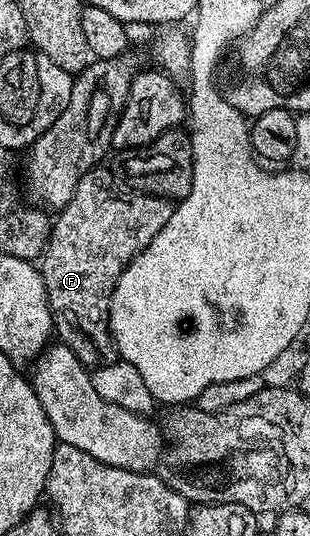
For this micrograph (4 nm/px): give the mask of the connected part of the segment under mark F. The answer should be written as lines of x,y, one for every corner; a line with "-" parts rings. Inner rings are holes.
100,166
89,170
81,182
77,182
77,190
73,190
73,198
63,208
58,209
51,226
51,238
41,257
41,271
48,296
48,308
52,314
54,335
62,344
69,346
73,354
83,364
98,366
116,359
117,353
113,345
113,337
109,327
111,314
111,295
115,289
117,278
161,234
161,226
169,222
175,212
175,204
165,198
157,198
147,190
136,190
124,186
111,173
110,167

